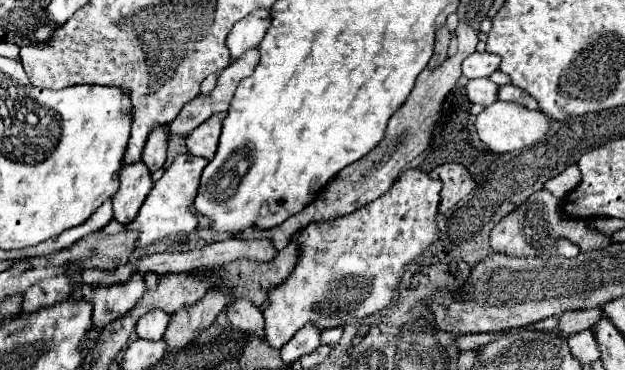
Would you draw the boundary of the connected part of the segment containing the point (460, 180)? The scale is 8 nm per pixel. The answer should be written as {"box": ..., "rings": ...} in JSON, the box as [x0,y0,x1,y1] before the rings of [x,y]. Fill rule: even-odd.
{"box":[429,163,477,213],"rings":[[[445,163],[441,167],[435,167],[429,175],[433,179],[443,181],[441,203],[439,203],[441,213],[451,209],[457,201],[461,201],[465,195],[469,195],[477,185],[475,179],[469,175],[469,171],[459,163]]]}

